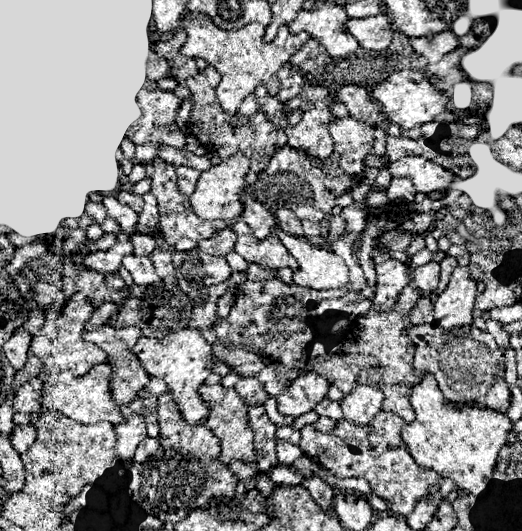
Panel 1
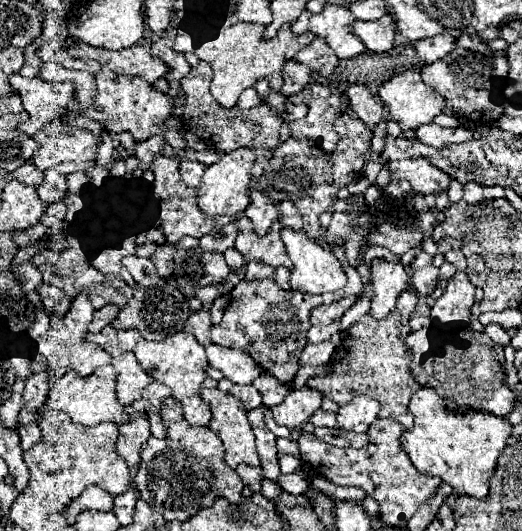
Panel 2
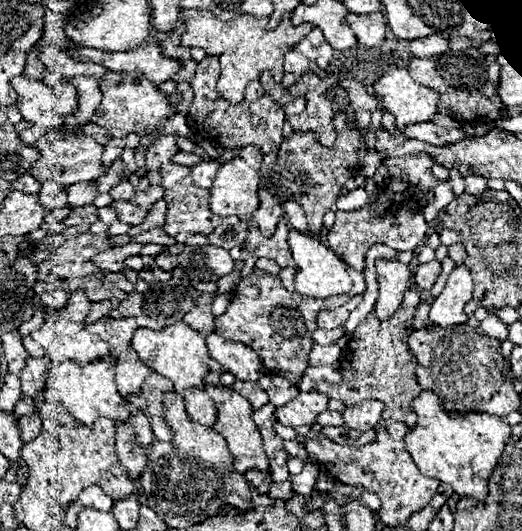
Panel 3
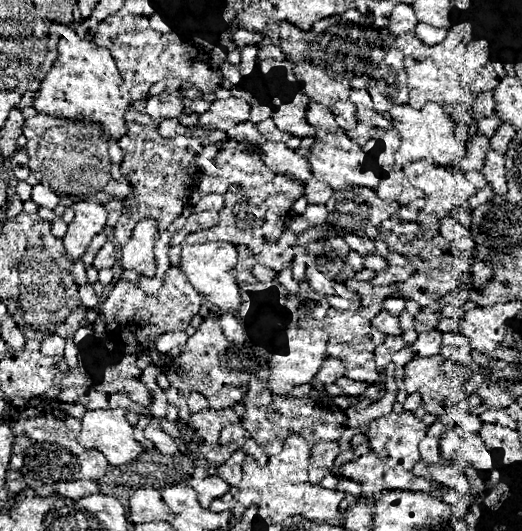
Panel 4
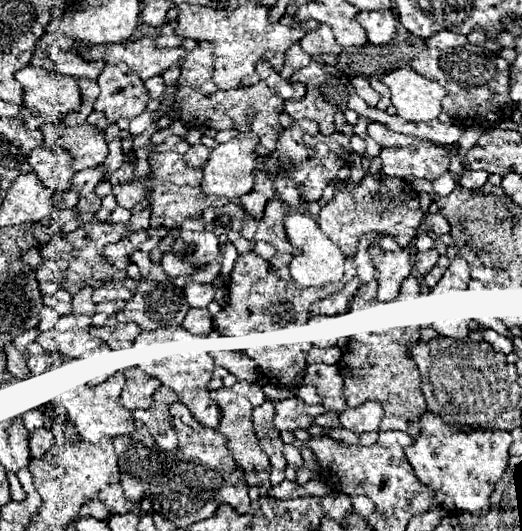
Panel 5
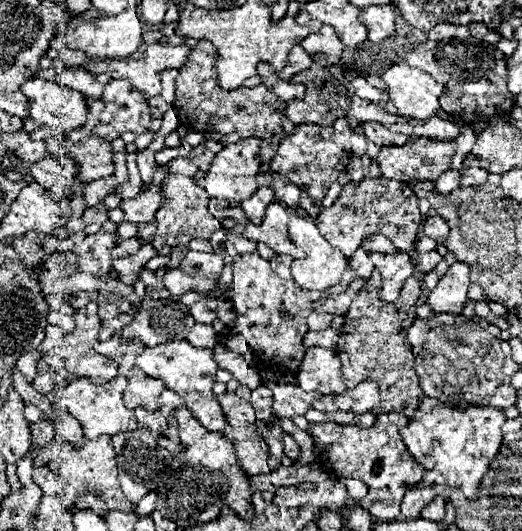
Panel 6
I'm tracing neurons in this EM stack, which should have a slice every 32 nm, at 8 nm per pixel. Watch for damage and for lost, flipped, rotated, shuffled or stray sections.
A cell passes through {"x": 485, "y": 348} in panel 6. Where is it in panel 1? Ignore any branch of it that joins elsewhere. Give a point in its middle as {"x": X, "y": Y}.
{"x": 470, "y": 370}

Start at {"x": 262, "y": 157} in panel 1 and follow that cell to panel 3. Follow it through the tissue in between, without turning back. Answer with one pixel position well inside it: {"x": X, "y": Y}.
{"x": 263, "y": 124}

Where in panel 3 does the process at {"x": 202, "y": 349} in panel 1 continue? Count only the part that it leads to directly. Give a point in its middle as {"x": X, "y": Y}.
{"x": 178, "y": 352}

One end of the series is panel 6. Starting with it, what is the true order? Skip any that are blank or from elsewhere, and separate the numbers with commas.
6, 5, 4, 3, 2, 1

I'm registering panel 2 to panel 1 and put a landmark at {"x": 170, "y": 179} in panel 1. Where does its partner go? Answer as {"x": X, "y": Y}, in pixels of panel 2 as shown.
{"x": 172, "y": 175}

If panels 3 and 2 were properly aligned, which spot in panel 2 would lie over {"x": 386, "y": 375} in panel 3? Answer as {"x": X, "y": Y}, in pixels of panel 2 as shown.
{"x": 383, "y": 373}

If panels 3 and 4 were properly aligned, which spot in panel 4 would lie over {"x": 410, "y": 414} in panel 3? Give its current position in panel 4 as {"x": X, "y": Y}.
{"x": 131, "y": 120}

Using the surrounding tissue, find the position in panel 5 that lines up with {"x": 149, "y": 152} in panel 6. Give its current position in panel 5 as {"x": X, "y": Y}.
{"x": 144, "y": 134}

